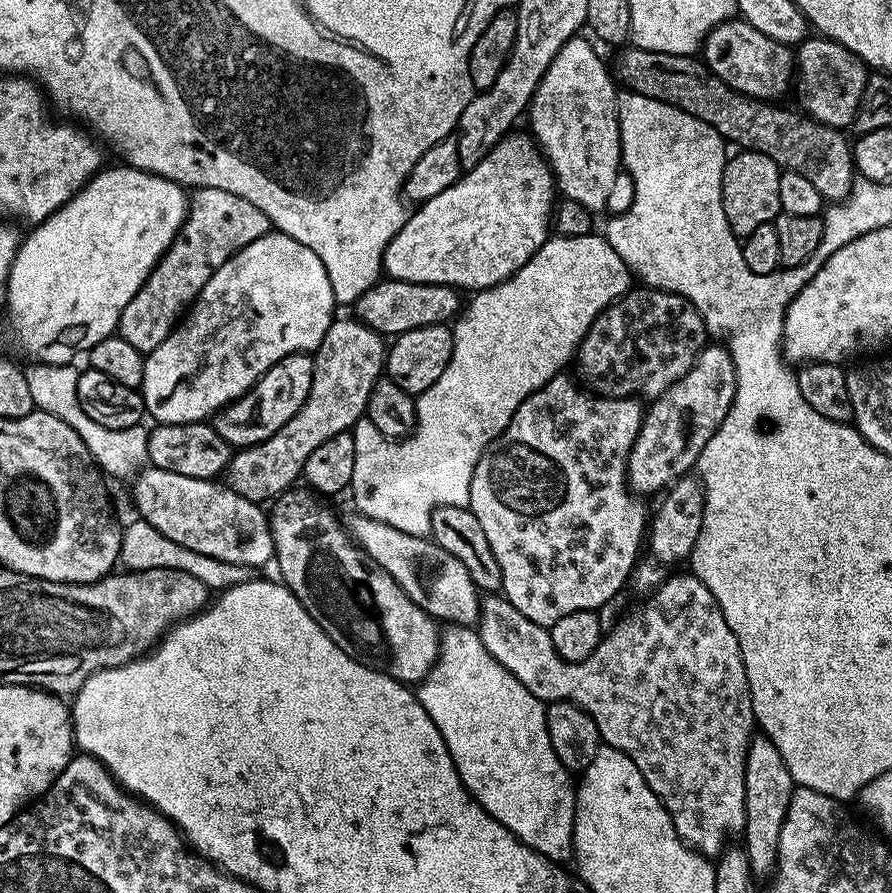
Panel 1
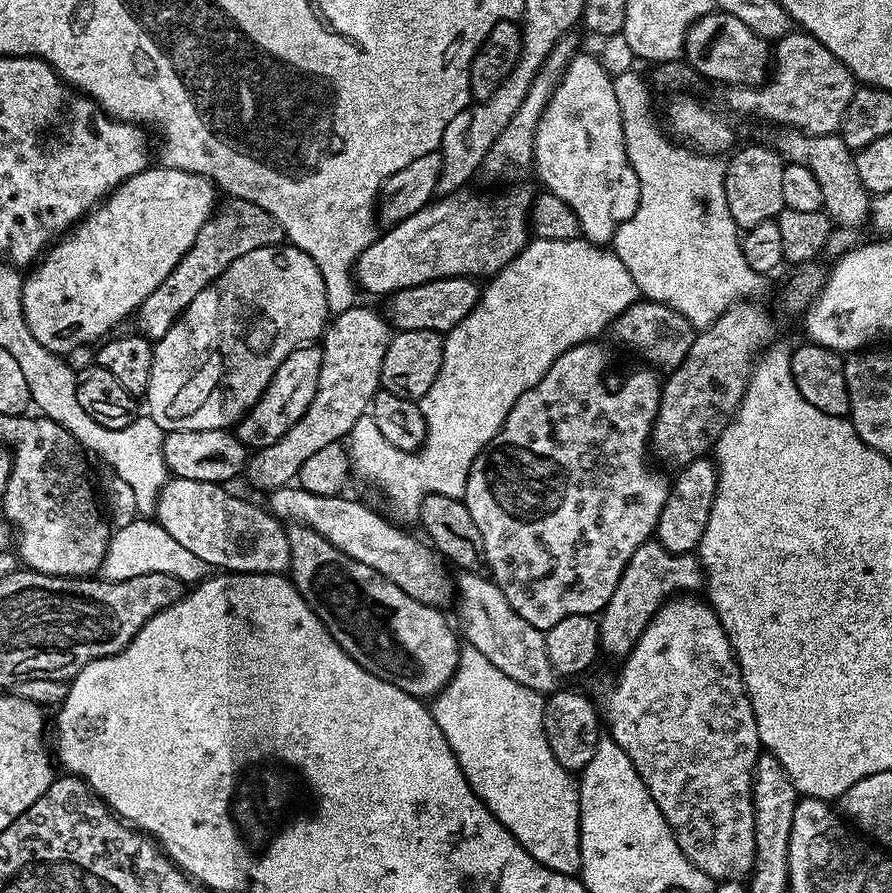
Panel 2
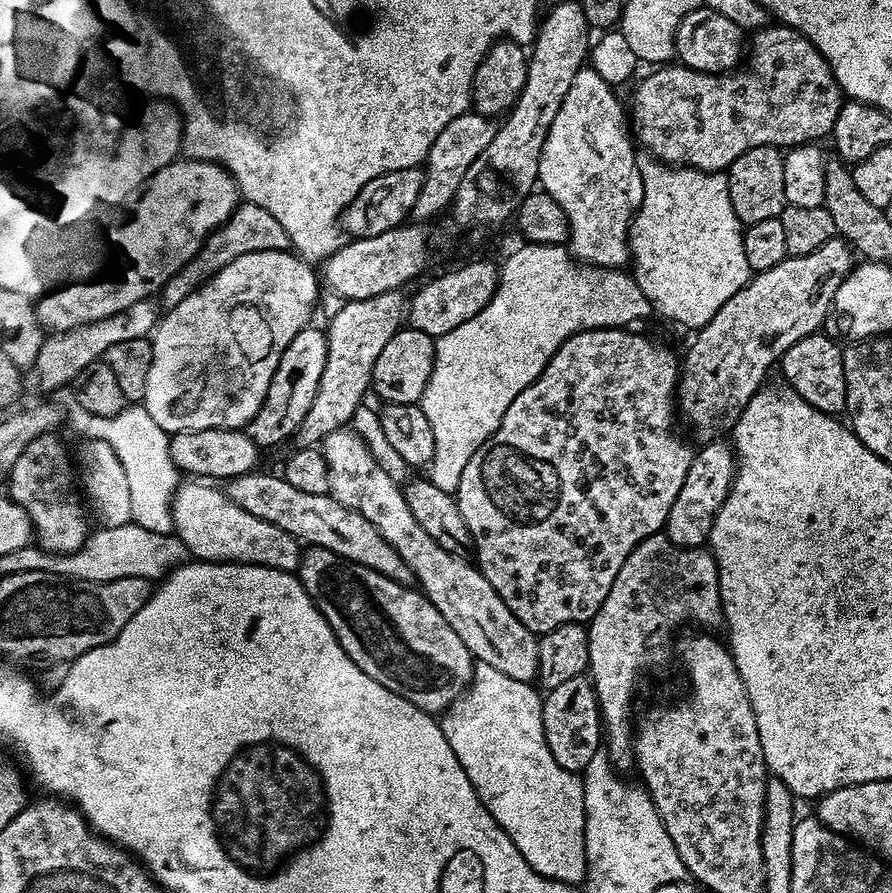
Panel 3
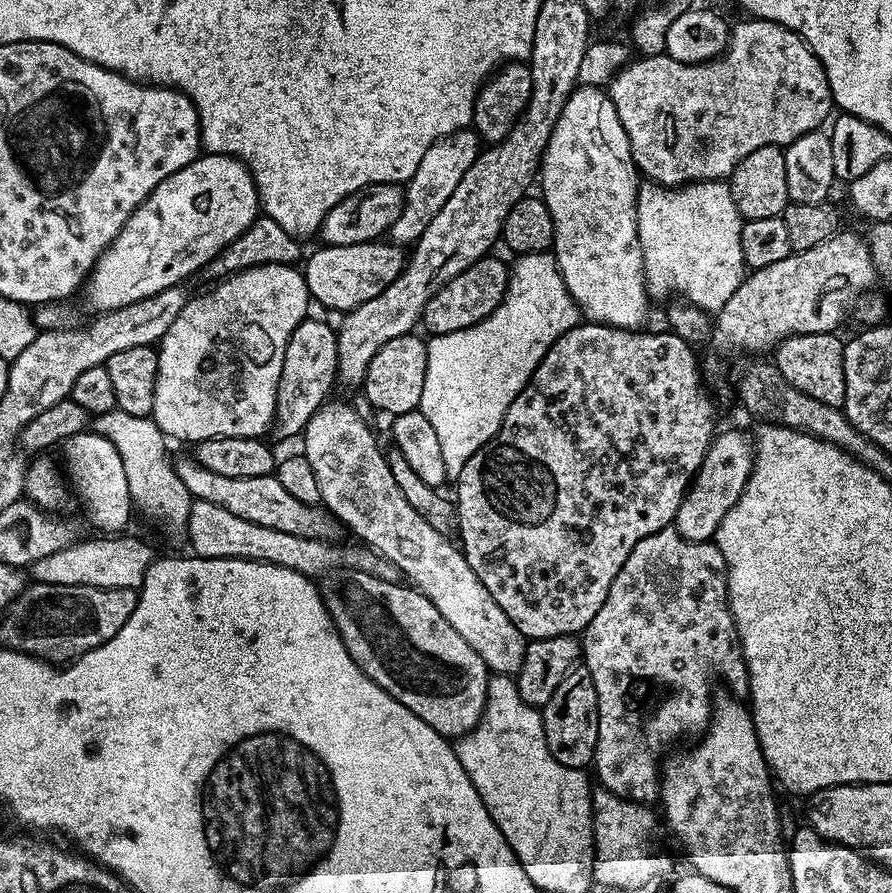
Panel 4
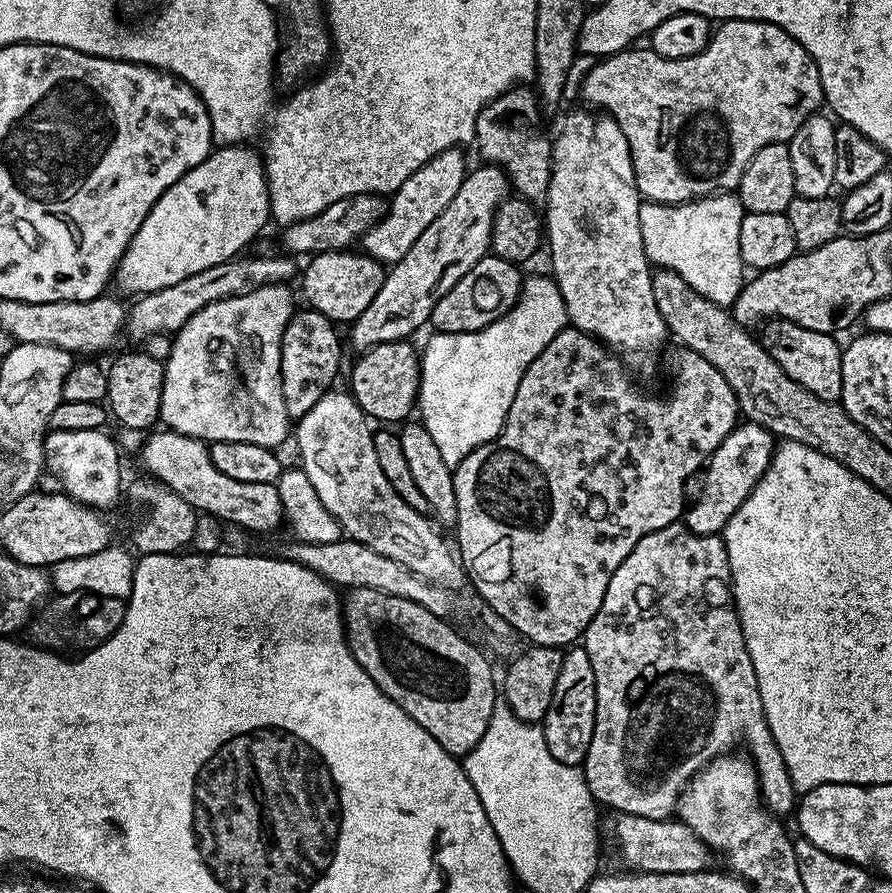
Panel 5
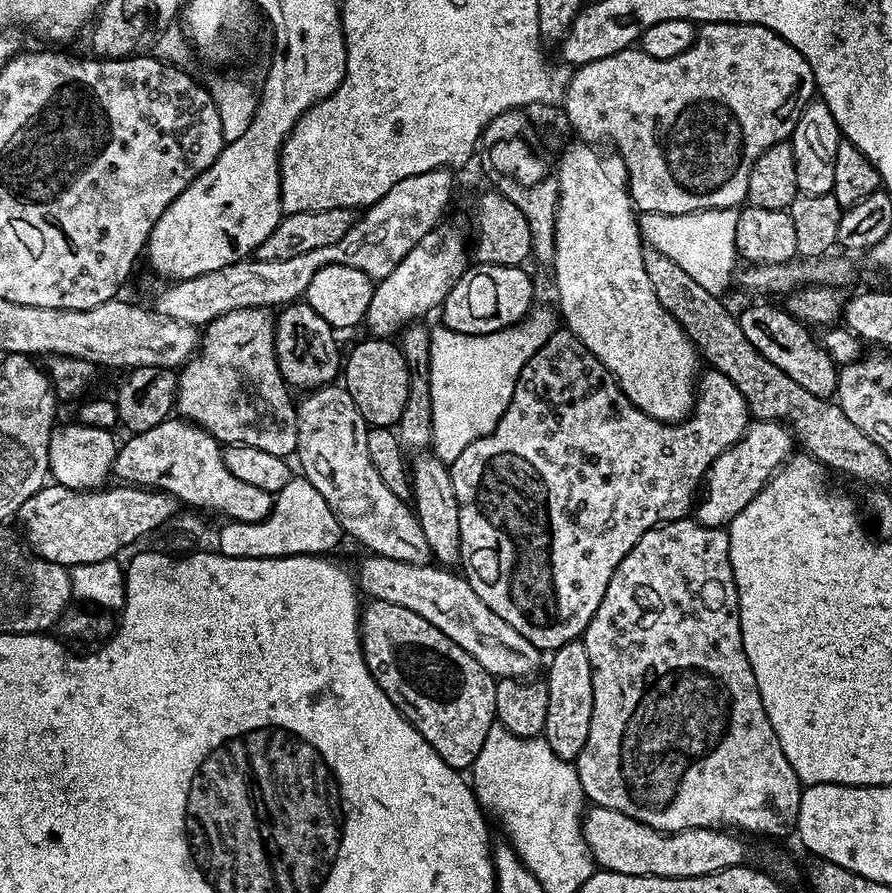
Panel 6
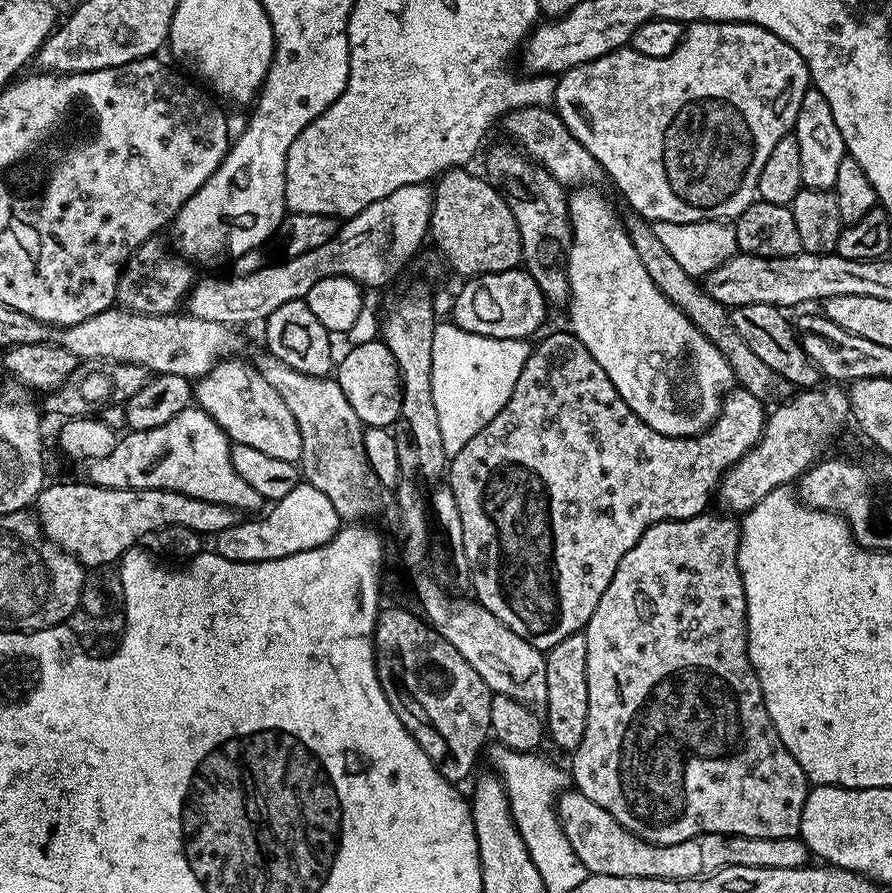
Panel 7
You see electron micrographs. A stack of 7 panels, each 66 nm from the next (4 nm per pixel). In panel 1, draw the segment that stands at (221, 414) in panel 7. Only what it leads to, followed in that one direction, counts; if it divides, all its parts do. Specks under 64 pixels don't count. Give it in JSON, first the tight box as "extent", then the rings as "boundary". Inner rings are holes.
{"extent":[142,230,338,424],"boundary":[[[275,230],[267,232],[262,238],[250,242],[250,246],[235,252],[229,260],[222,262],[222,266],[218,266],[218,270],[214,270],[210,282],[206,282],[206,286],[198,294],[195,304],[188,309],[183,317],[182,323],[173,328],[172,333],[166,338],[166,342],[162,342],[162,346],[158,346],[154,351],[145,355],[142,385],[145,413],[149,417],[153,416],[153,421],[156,424],[199,424],[215,417],[220,409],[251,390],[254,382],[258,382],[258,378],[262,378],[262,374],[266,374],[266,370],[270,370],[270,366],[274,366],[274,362],[295,352],[315,353],[322,338],[326,338],[326,330],[330,330],[334,319],[332,311],[335,308],[338,308],[338,301],[334,298],[334,290],[330,290],[330,278],[326,274],[326,266],[322,266],[322,258],[318,258],[318,254],[314,254],[314,250],[310,250],[310,246],[302,246],[302,242],[290,238],[284,232]]]}

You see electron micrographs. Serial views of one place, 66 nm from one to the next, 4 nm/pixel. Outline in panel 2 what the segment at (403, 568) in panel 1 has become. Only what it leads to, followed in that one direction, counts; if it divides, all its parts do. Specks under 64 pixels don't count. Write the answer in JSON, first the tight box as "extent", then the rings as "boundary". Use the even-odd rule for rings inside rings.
{"extent":[267,486,454,606],"boundary":[[[299,486],[275,488],[267,493],[267,511],[271,512],[281,522],[291,522],[322,534],[342,554],[362,562],[362,566],[370,566],[370,570],[378,570],[382,578],[390,578],[398,590],[406,590],[410,598],[423,604],[445,606],[453,603],[454,580],[444,567],[435,548],[429,546],[423,539],[415,540],[400,529],[395,528],[384,516],[379,516],[372,508],[367,508],[360,500],[351,500],[348,494],[339,496],[323,496],[310,494]]]}

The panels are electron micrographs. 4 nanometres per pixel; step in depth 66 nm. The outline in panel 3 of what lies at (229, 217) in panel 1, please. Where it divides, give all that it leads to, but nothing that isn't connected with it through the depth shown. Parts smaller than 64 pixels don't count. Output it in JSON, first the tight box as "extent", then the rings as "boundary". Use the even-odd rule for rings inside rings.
{"extent":[162,202,292,308],"boundary":[[[247,202],[241,203],[227,223],[220,225],[209,236],[207,243],[200,248],[199,254],[184,269],[175,272],[165,282],[162,289],[165,305],[168,308],[178,306],[178,302],[182,302],[182,298],[189,296],[195,288],[199,288],[204,281],[222,271],[227,264],[234,262],[234,258],[238,258],[242,254],[262,250],[286,252],[291,248],[292,243],[282,226],[282,222],[278,222],[278,218],[274,218],[274,214],[270,214],[270,210],[262,210],[262,206],[254,206]]]}

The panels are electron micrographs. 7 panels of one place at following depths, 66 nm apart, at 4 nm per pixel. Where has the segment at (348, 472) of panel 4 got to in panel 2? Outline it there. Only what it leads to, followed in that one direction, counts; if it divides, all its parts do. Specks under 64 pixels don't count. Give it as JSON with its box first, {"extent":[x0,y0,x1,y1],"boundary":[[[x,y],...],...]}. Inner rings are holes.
{"extent":[454,571,558,694],"boundary":[[[461,571],[459,575],[460,577],[457,575],[454,580],[454,592],[458,597],[458,604],[460,600],[460,620],[464,623],[465,637],[463,636],[463,639],[471,647],[486,654],[486,658],[490,658],[490,662],[494,662],[494,666],[498,666],[498,670],[502,670],[502,674],[510,674],[510,678],[514,678],[514,682],[541,694],[551,693],[557,687],[558,677],[550,666],[550,658],[546,654],[544,632],[530,626],[530,622],[526,622],[526,618],[522,618],[514,610],[514,606],[510,606],[510,602],[506,602],[506,594],[502,594],[500,587],[487,575],[465,571]]]}

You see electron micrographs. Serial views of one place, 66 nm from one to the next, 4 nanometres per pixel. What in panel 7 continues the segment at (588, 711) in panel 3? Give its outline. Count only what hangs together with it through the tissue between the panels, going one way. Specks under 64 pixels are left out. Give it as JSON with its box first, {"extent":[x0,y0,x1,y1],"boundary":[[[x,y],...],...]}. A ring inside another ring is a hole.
{"extent":[542,631,588,754],"boundary":[[[583,631],[562,638],[562,642],[558,642],[546,652],[546,702],[542,709],[543,715],[546,717],[546,736],[549,741],[553,740],[565,754],[575,752],[576,747],[582,742],[582,734],[586,734],[586,718],[588,717],[587,653]]]}

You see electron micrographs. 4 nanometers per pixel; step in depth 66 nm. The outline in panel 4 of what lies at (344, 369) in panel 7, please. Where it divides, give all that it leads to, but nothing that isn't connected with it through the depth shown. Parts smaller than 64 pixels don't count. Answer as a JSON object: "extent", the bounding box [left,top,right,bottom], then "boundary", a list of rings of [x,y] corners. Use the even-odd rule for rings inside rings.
{"extent":[362,335,428,417],"boundary":[[[416,335],[390,338],[390,342],[386,342],[386,346],[382,346],[382,350],[374,354],[374,358],[370,358],[370,366],[364,375],[362,396],[377,413],[388,412],[387,415],[393,417],[415,412],[420,408],[422,386],[426,386],[428,346],[425,337]]]}

